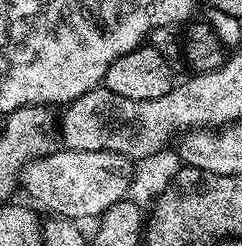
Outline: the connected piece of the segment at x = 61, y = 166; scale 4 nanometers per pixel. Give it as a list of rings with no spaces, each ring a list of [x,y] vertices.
[[[63,147],[33,160],[22,173],[21,187],[27,190],[32,199],[30,202],[36,208],[45,207],[50,214],[76,221],[94,220],[103,215],[105,209],[128,196],[134,166],[127,155],[111,150],[69,150]]]

